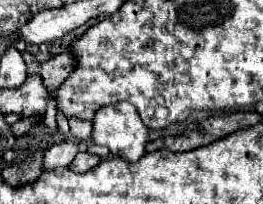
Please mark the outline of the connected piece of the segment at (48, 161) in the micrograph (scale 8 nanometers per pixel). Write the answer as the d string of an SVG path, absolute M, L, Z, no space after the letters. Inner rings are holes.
M61 140L53 144L45 152L45 170L49 168L59 168L59 166L69 166L79 152L79 144L75 140Z

